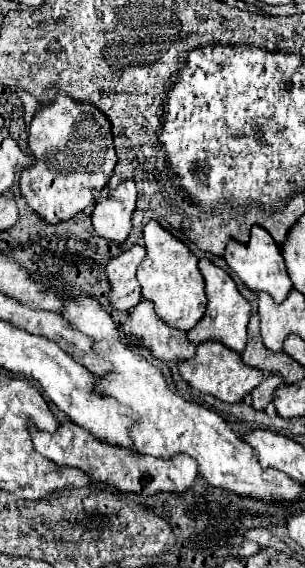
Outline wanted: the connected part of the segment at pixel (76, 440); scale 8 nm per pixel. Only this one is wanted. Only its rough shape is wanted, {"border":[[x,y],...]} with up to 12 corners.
{"border":[[74,421],[28,427],[34,449],[118,491],[182,493],[188,455],[132,453]]}

